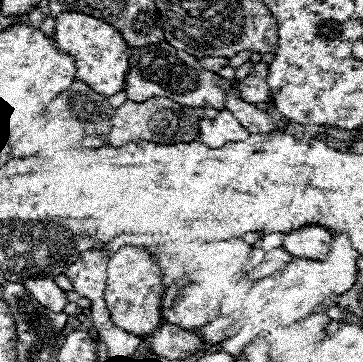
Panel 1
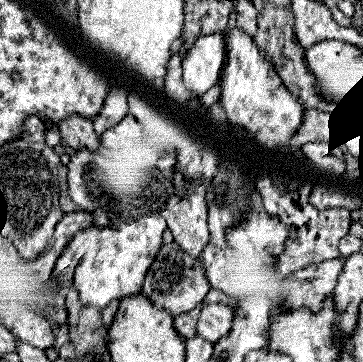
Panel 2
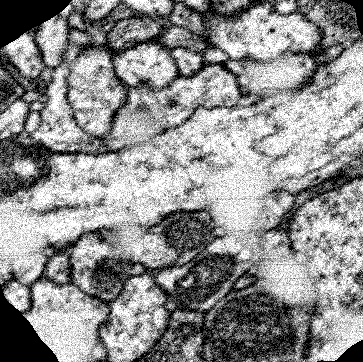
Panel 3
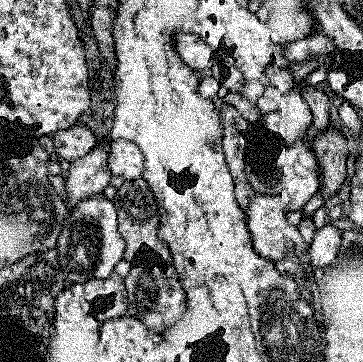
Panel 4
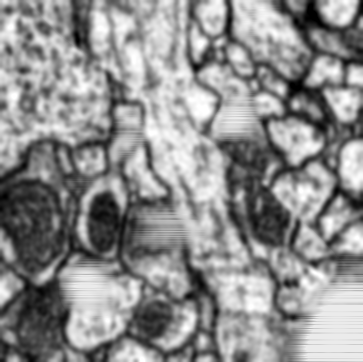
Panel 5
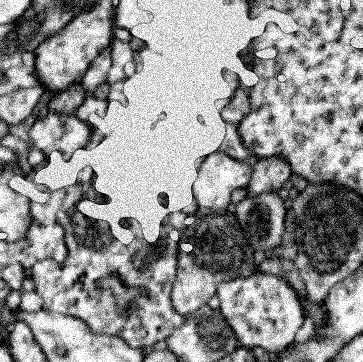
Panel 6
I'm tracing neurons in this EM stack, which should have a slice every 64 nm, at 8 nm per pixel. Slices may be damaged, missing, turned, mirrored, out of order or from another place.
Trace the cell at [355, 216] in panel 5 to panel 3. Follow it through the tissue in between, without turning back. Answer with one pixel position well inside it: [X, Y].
[50, 38]

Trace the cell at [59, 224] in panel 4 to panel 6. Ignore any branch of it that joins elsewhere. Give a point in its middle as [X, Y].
[335, 230]

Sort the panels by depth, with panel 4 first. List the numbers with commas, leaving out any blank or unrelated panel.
4, 1, 3, 5, 2, 6

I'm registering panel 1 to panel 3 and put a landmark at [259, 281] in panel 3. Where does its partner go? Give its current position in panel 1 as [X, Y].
[224, 57]

